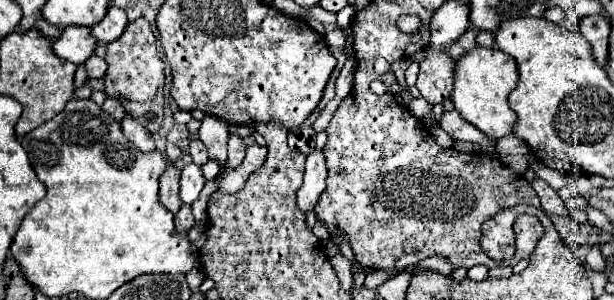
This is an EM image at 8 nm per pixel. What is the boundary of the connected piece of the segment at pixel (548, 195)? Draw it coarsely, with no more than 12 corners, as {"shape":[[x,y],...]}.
{"shape":[[547,182],[531,186],[547,214],[565,216],[565,204]]}

